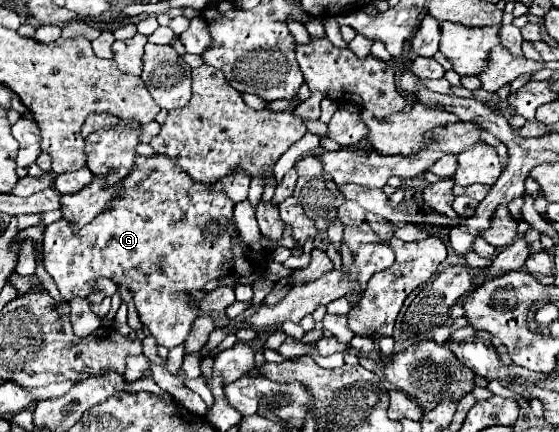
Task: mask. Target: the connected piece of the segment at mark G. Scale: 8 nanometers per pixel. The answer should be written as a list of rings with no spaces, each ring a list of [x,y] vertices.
[[[137,156],[129,176],[121,180],[119,196],[113,196],[111,206],[101,212],[83,232],[73,234],[71,224],[59,220],[45,228],[43,254],[45,254],[45,270],[57,284],[63,300],[73,300],[77,296],[87,296],[95,284],[95,278],[109,278],[117,286],[129,288],[133,292],[135,308],[139,312],[141,322],[149,328],[151,336],[159,346],[173,348],[183,344],[189,334],[193,320],[199,316],[199,310],[193,310],[189,302],[191,290],[203,288],[209,280],[221,278],[235,268],[233,254],[233,236],[237,236],[233,206],[235,202],[225,194],[225,190],[217,184],[203,184],[187,176],[183,168],[173,164],[167,156]]]

